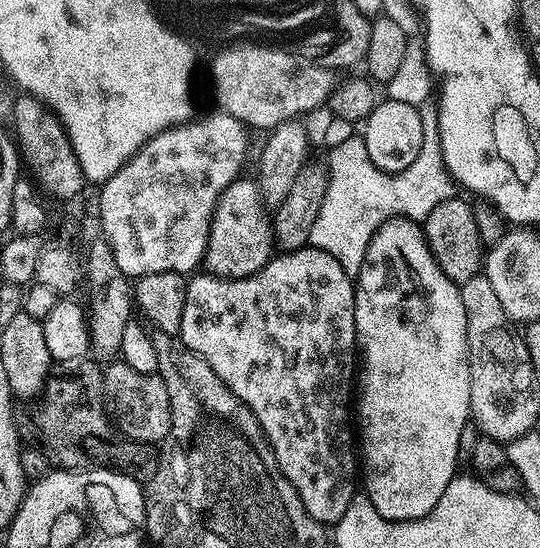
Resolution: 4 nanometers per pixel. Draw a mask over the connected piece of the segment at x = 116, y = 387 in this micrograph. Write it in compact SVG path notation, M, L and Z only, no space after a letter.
M112 362L104 368L104 395L106 397L106 403L110 409L110 415L118 425L121 432L124 435L129 436L132 440L140 440L143 444L155 445L157 443L156 440L160 440L159 442L167 441L168 431L170 430L170 426L172 425L172 411L170 410L170 394L166 394L166 382L163 378L155 373L151 372L150 374L138 374L138 370L130 370L130 366L126 366L123 362Z

